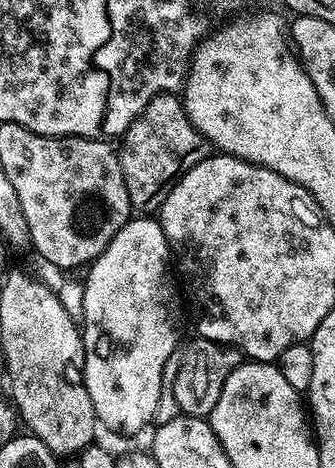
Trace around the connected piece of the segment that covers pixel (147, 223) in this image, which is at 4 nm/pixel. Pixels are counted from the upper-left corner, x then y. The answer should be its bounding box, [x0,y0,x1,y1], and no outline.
[81,216,176,434]

